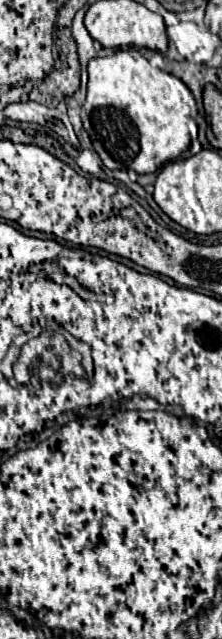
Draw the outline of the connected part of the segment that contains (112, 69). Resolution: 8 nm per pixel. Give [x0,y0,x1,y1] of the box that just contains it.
[81,47,200,175]

